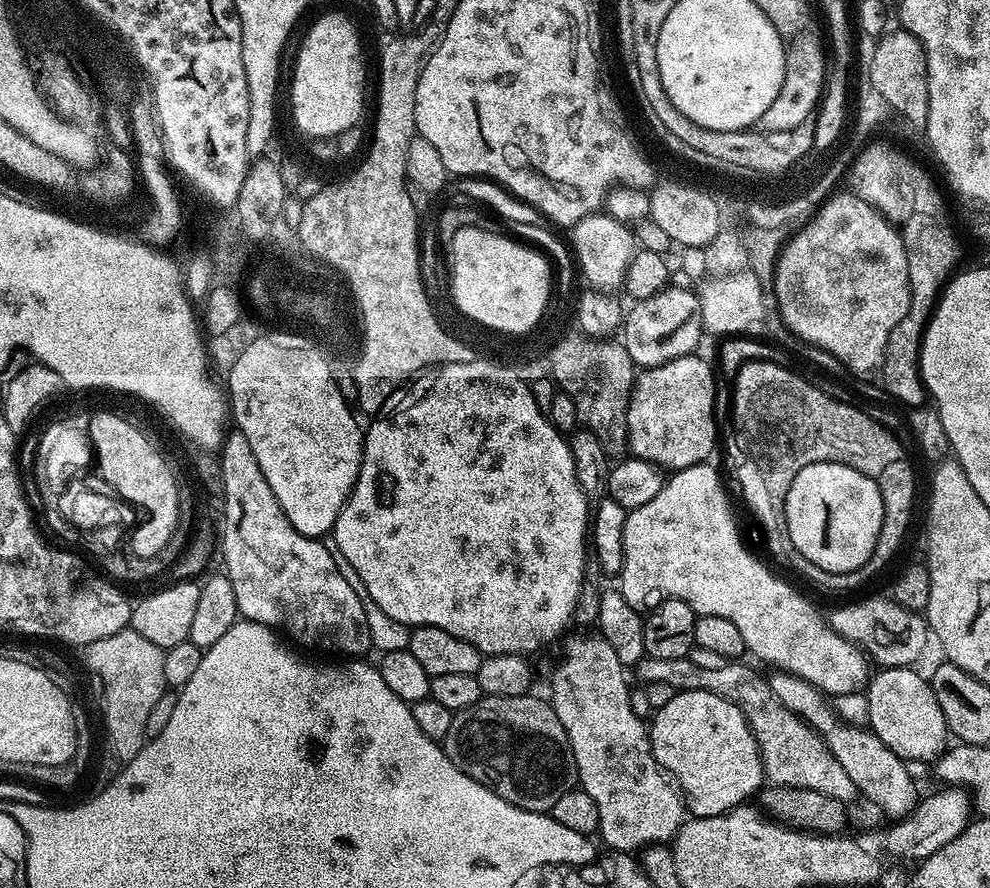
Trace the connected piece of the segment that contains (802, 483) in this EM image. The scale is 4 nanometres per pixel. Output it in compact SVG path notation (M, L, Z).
M818 462L814 465L808 465L805 469L799 470L797 477L790 481L788 491L782 496L782 523L788 534L788 543L791 547L798 550L798 554L802 554L802 558L806 558L814 566L818 566L821 572L833 572L834 574L846 574L853 572L862 567L874 554L876 543L878 542L878 534L882 530L882 494L880 493L879 483L873 477L862 474L858 470L854 470L845 464L835 464L834 462Z

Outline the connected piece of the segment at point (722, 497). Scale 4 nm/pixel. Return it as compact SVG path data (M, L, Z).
M712 462L695 464L689 468L673 471L665 479L664 484L658 490L658 494L654 494L654 498L650 502L646 502L646 506L638 506L629 511L626 518L626 526L624 527L624 561L622 562L622 570L618 574L619 580L618 591L624 595L626 602L631 604L637 603L638 598L636 596L643 594L645 584L648 588L657 588L658 591L664 592L660 594L663 594L665 597L686 602L696 611L697 616L730 618L730 622L734 622L734 626L738 626L738 631L742 634L744 647L749 653L753 652L758 659L765 660L768 664L773 664L771 666L773 669L788 672L791 676L797 676L805 680L829 697L851 696L859 693L870 679L870 671L868 672L868 664L870 665L869 657L861 649L857 648L855 644L851 644L849 640L839 636L832 628L831 623L825 617L824 620L820 617L819 610L802 593L795 592L786 581L779 580L762 561L755 560L748 553L747 546L740 541L740 536L736 533L736 520L732 517L732 508L728 505L727 494L724 493L724 484L720 481L720 476L716 473L716 468L712 465Z

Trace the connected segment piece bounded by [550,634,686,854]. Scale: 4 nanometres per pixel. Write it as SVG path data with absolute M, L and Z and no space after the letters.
M572 636L564 644L564 661L552 676L550 703L570 738L570 750L574 750L576 775L579 787L583 788L598 805L600 826L598 836L605 840L609 849L635 853L650 844L662 844L672 837L686 819L686 805L681 793L670 783L663 768L657 764L652 753L652 741L645 721L630 710L628 690L630 681L624 677L626 665L610 647L603 636Z

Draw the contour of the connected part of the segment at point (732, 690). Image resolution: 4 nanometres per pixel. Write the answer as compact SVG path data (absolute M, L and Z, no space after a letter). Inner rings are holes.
M648 656L635 665L634 672L644 679L641 681L645 685L670 682L670 686L682 692L706 690L710 694L718 694L734 702L734 706L742 710L754 734L762 758L764 775L769 785L805 788L845 802L857 799L858 793L854 782L850 782L846 770L838 766L838 758L834 758L823 736L811 724L801 720L795 712L779 704L772 693L772 687L768 685L763 675L760 677L754 669L740 663L744 662L730 662L718 670L706 670L703 666L694 666L694 662L690 662L687 658L667 660Z

